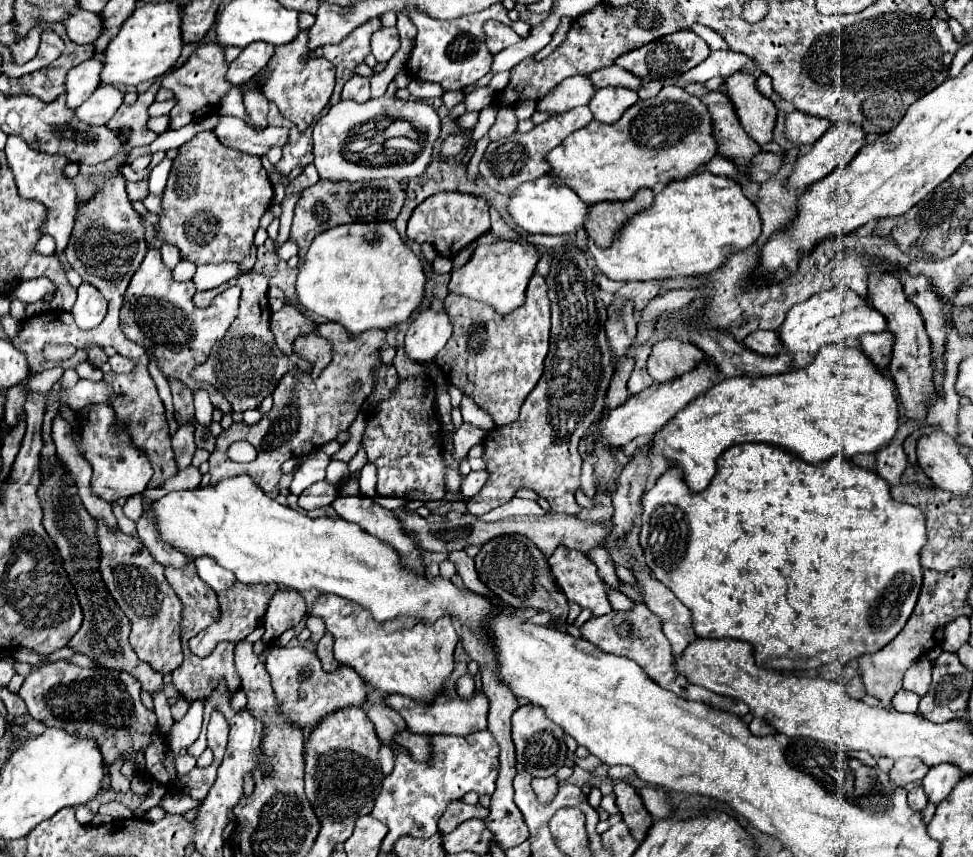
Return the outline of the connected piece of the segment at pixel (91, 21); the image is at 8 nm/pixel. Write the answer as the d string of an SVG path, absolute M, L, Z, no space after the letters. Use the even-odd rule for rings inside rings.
M83 9L69 13L61 23L73 43L93 43L95 35L99 35L99 15L91 15Z

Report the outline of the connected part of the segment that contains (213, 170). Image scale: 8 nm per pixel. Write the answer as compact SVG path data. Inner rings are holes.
M213 131L197 133L191 141L179 147L179 155L173 161L173 167L161 197L163 213L159 217L159 223L155 225L155 237L161 243L175 245L181 253L181 259L191 261L195 265L229 261L229 263L237 263L241 271L247 273L253 269L255 253L257 253L253 245L253 235L259 227L261 215L269 209L271 201L273 201L273 185L259 157L239 155L237 151L223 147L219 139L215 139Z

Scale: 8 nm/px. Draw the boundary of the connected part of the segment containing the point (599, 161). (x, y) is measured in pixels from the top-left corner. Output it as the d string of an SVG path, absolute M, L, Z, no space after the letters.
M665 85L655 97L637 101L631 105L621 119L615 123L599 123L591 121L579 131L573 131L561 145L551 149L545 155L545 161L551 165L549 175L555 183L571 187L587 205L599 201L627 201L635 195L637 189L661 189L669 181L683 179L701 169L701 163L717 155L715 139L711 135L711 117L707 115L707 107L703 107L701 99L689 95L685 89L675 85Z

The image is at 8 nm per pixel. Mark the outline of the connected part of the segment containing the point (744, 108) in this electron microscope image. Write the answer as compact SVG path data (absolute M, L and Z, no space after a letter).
M737 71L725 77L723 91L731 99L743 131L759 145L773 141L777 107L757 91L755 77L751 73Z

